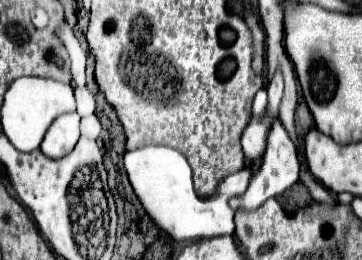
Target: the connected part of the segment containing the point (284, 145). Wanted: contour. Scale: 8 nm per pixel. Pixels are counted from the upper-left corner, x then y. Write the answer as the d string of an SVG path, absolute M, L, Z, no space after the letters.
M279 119L273 121L271 129L269 129L269 139L267 139L267 149L263 153L263 159L261 159L261 167L259 167L259 173L251 179L247 191L239 197L233 197L229 199L229 205L233 209L257 209L261 203L265 203L267 199L271 197L277 197L281 193L285 193L289 187L293 187L295 183L299 181L299 159L297 159L297 149L293 145L293 141L289 139L285 127L281 125Z

